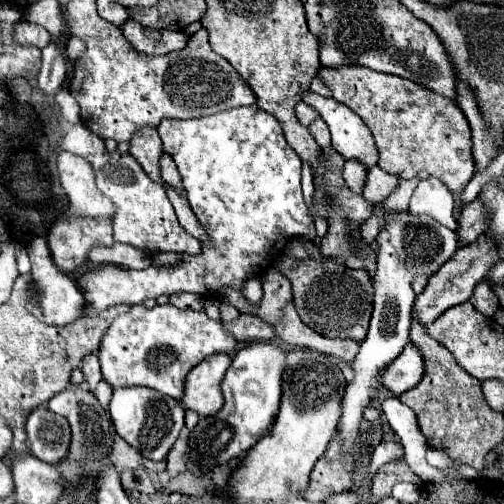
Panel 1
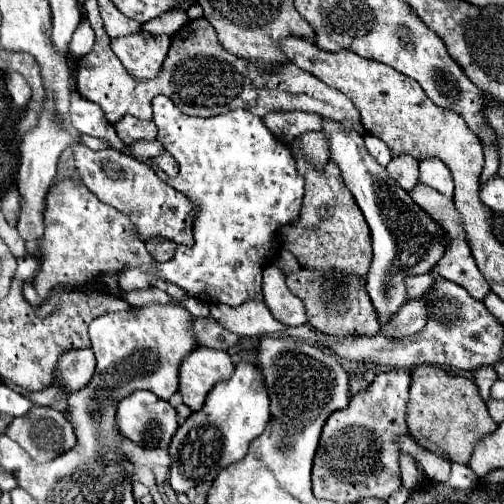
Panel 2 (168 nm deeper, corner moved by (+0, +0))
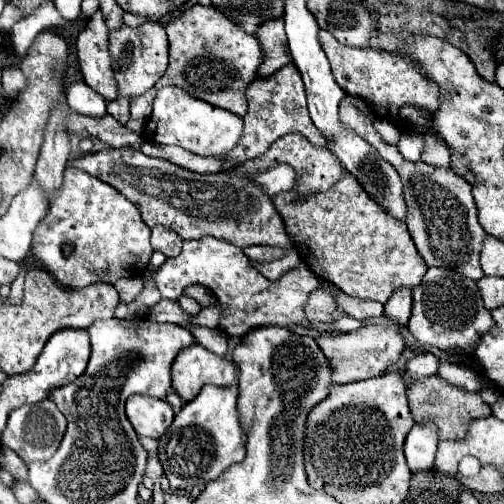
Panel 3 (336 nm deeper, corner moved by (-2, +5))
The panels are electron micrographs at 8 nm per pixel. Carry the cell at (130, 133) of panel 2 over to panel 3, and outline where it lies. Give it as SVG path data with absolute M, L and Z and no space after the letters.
M143 24L139 28L123 26L119 30L109 32L109 52L113 58L115 78L119 84L119 100L113 100L107 104L107 112L119 122L127 124L129 120L129 98L139 96L145 90L153 88L155 82L165 74L167 70L167 34L163 26L157 24Z

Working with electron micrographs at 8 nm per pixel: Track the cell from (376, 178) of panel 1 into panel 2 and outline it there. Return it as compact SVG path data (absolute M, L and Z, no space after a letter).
M407 153L395 155L395 157L389 161L387 171L389 171L389 175L391 175L405 191L413 189L413 185L415 185L417 179L419 179L417 161L413 159L413 155L407 155Z

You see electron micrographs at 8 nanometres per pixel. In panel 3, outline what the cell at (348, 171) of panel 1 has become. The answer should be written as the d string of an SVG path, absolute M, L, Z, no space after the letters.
M375 118L375 130L377 130L379 136L383 138L383 142L387 144L397 144L397 142L399 142L401 132L399 132L395 126L391 126L391 122L385 122L385 120Z

